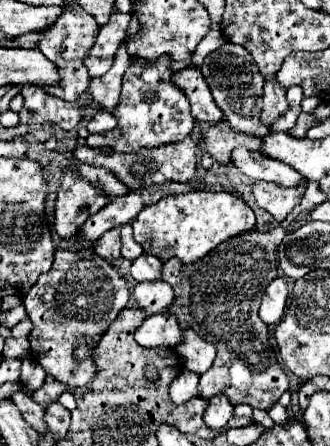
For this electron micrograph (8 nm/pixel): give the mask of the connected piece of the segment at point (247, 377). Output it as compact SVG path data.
M276 226L268 232L240 234L236 238L222 242L216 250L212 250L210 254L206 254L204 258L200 258L198 262L194 262L190 266L182 266L182 262L176 258L170 258L168 262L164 262L164 270L162 270L164 280L168 284L172 284L174 294L176 294L176 298L168 310L178 318L178 322L182 322L182 326L192 328L200 338L204 338L206 342L216 346L214 364L200 376L200 384L198 384L198 396L204 400L212 398L214 394L224 394L232 404L248 404L252 408L266 410L290 386L288 376L282 370L282 366L278 364L276 354L272 350L268 326L264 322L260 322L260 316L258 316L258 308L260 308L264 290L278 276L276 246L284 238L284 234L286 234L286 230L282 226Z

